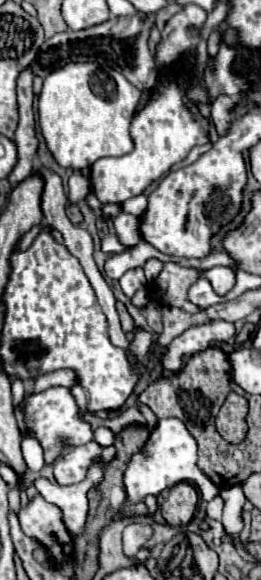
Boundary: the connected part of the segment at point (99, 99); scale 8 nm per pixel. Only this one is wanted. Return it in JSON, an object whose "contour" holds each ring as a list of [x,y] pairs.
{"contour":[[[68,63],[66,67],[52,71],[44,79],[40,101],[40,127],[46,139],[46,145],[60,167],[84,169],[102,157],[118,157],[126,155],[134,149],[134,141],[130,137],[130,121],[136,113],[136,105],[140,101],[140,91],[118,71],[112,67],[98,67],[96,63]]]}

